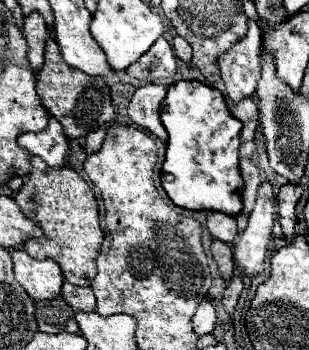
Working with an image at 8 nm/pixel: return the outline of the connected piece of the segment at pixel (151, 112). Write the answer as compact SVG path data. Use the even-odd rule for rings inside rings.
M148 84L134 92L128 104L128 116L134 124L142 126L162 142L168 140L168 132L160 120L160 106L166 98L166 88L160 84Z

